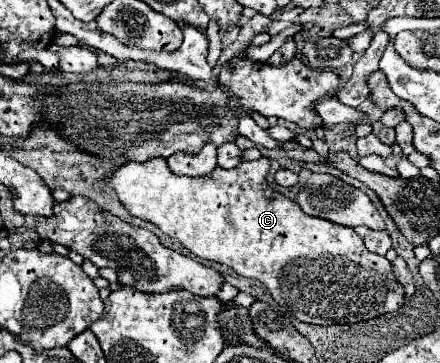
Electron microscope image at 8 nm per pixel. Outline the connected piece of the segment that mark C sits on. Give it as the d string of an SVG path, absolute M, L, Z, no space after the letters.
M151 158L143 164L127 162L115 170L107 182L133 216L155 224L161 232L179 240L195 256L225 264L245 278L259 280L271 292L273 300L287 306L299 322L323 326L351 324L399 310L403 306L403 286L395 280L391 262L385 256L369 252L353 228L313 218L293 200L273 192L265 182L267 172L269 160L259 158L253 162L241 162L233 170L217 168L211 176L191 178L173 174L167 160Z

